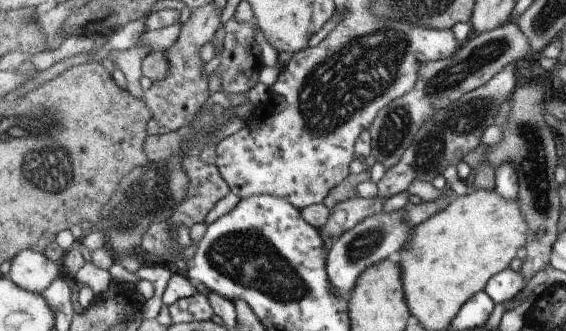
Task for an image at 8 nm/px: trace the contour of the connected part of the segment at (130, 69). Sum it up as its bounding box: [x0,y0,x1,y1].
[107,44,152,98]

